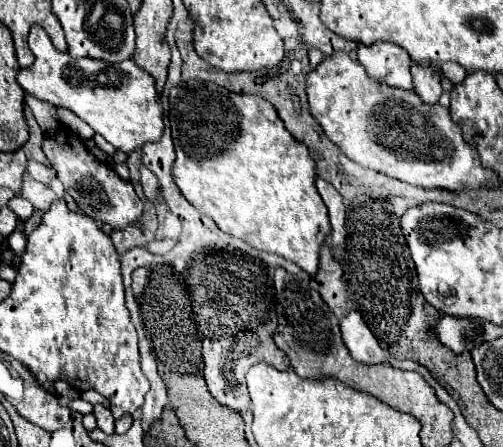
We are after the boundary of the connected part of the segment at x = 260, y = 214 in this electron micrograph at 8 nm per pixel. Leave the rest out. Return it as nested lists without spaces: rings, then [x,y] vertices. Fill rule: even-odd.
[[[182,81],[172,87],[168,101],[168,119],[176,147],[172,177],[182,195],[224,233],[246,241],[258,251],[280,255],[314,275],[318,271],[318,249],[330,235],[328,211],[314,187],[314,159],[308,155],[306,145],[288,135],[276,109],[256,95],[228,93],[214,83],[200,81]]]

